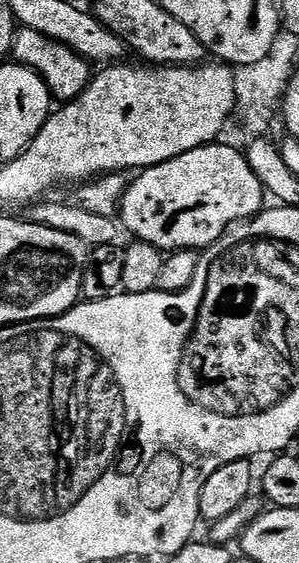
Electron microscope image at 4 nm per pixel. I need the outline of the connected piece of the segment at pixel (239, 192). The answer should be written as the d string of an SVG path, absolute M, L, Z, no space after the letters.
M218 145L201 146L141 171L126 190L121 225L127 226L137 241L152 244L157 250L201 252L231 228L261 215L264 191L245 153Z

